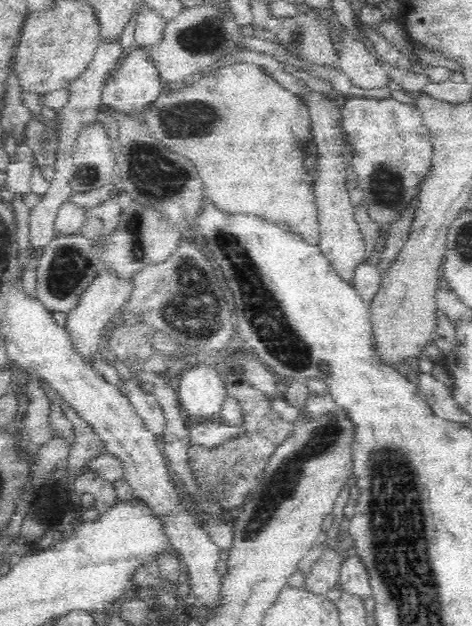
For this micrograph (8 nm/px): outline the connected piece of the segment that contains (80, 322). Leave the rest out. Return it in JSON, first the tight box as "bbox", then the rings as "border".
{"bbox":[65,269,134,365],"border":[[[104,269],[89,286],[78,301],[78,306],[69,310],[67,321],[65,322],[65,330],[72,337],[75,348],[80,354],[87,358],[87,363],[91,365],[92,354],[99,349],[100,336],[108,321],[116,316],[116,312],[120,310],[123,304],[129,299],[134,290],[134,283],[123,281],[114,277],[114,273]]]}

